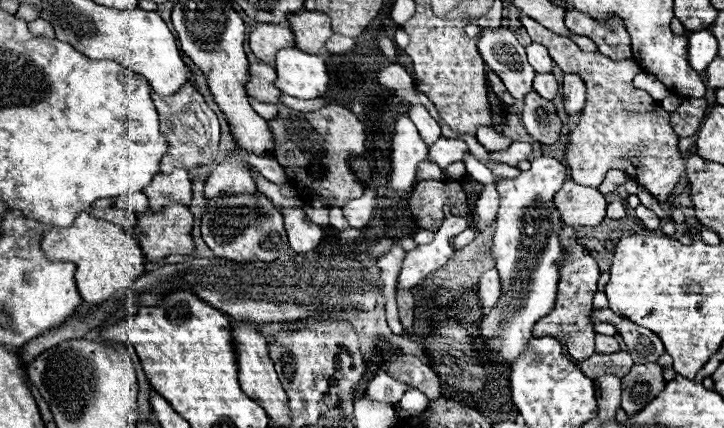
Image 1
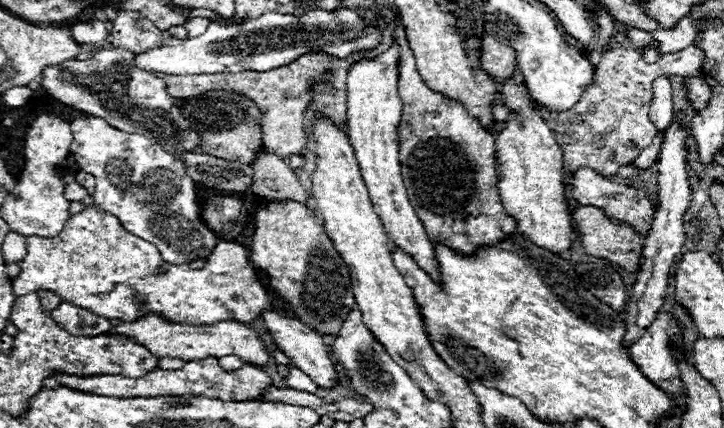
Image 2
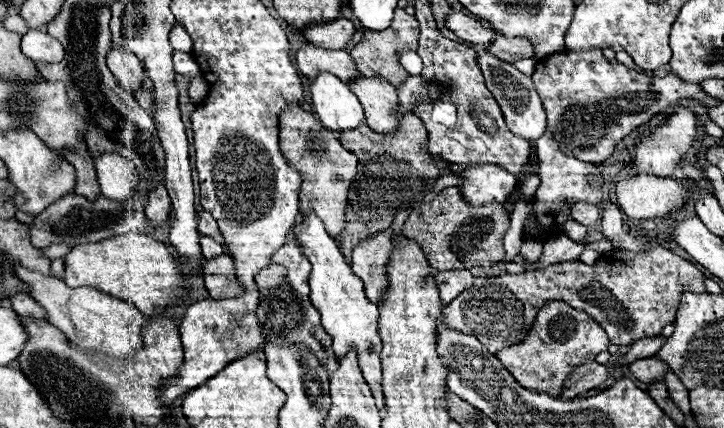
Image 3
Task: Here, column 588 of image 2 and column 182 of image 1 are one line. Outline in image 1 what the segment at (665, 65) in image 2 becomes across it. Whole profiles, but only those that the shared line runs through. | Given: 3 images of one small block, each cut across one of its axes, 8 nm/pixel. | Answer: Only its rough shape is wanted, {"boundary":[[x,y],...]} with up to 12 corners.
{"boundary":[[196,82],[150,92],[168,142],[160,172],[216,160],[220,122]]}

